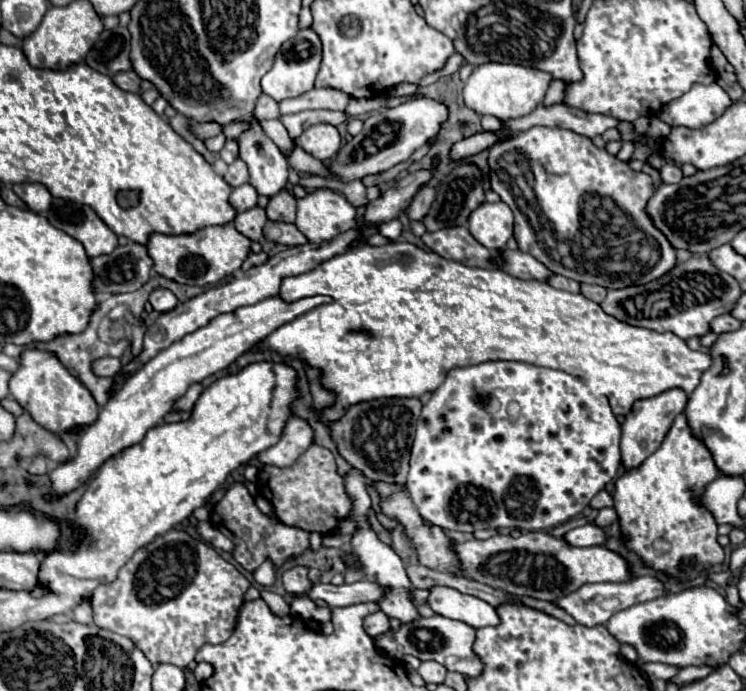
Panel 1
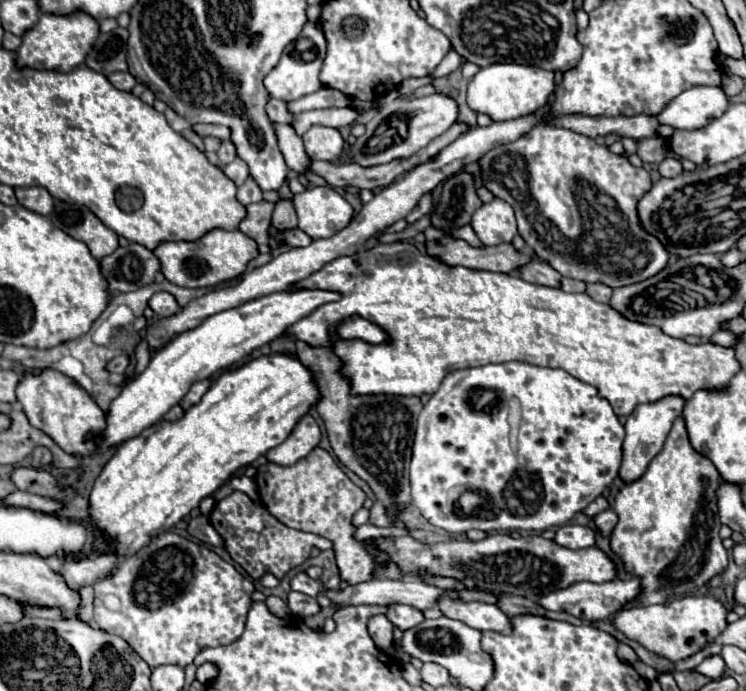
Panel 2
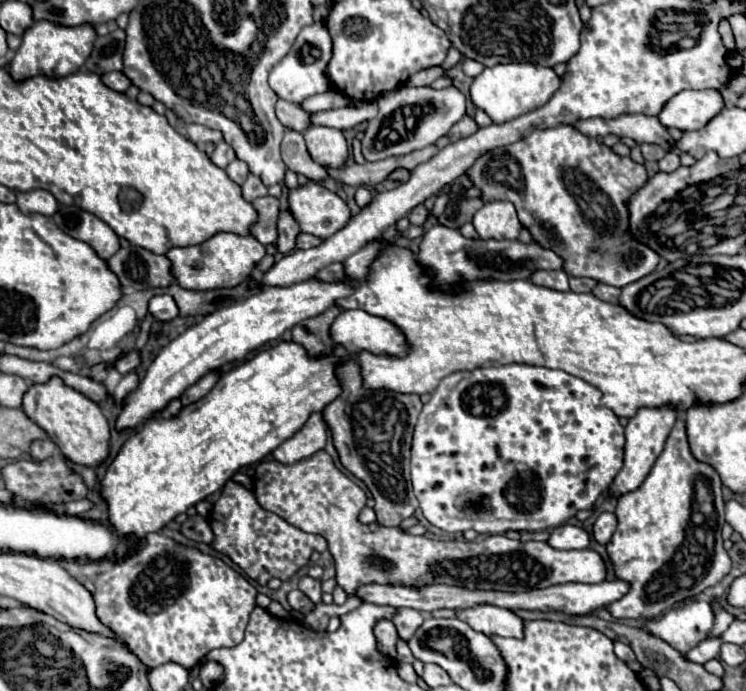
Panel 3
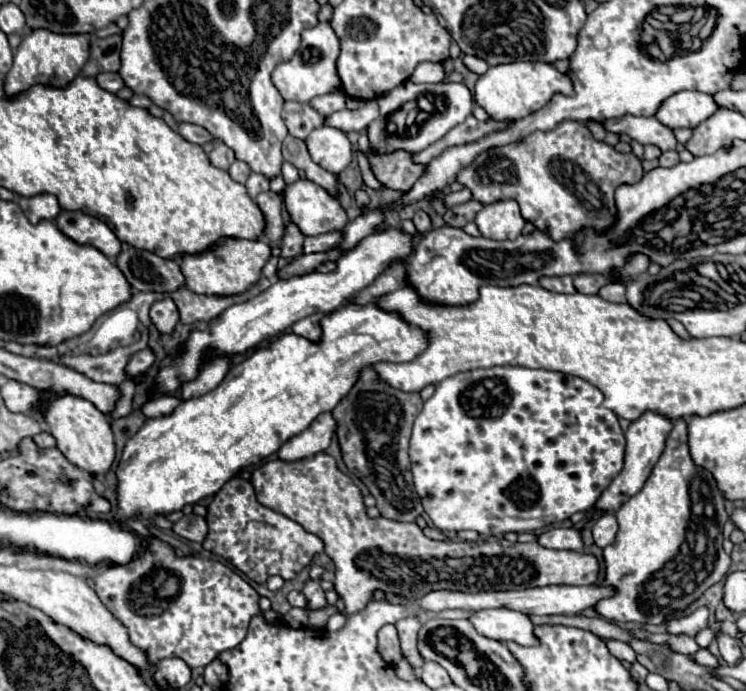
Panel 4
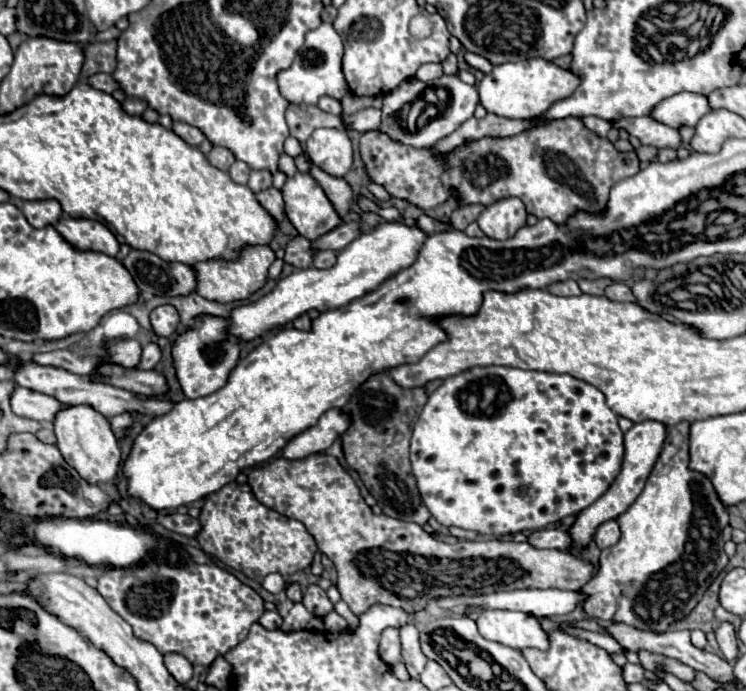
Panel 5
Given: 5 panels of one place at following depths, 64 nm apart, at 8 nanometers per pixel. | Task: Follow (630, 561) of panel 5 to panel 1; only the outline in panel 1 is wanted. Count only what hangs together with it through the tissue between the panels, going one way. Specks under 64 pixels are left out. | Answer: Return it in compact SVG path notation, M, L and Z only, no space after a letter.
M680 412L660 448L652 452L640 466L622 470L616 480L614 508L620 518L622 532L630 538L628 548L634 550L646 564L664 572L668 582L688 582L694 576L724 560L724 550L718 544L716 524L710 512L702 512L692 502L694 492L702 492L718 476L712 452L692 432L684 412Z

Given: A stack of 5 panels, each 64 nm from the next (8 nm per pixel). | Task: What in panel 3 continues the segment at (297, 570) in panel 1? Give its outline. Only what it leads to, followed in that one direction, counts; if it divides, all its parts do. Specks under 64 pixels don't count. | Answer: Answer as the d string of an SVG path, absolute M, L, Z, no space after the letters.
M302 576L298 580L298 590L302 590L314 604L320 604L320 596L322 596L322 590L320 590L320 580L314 580L310 576Z

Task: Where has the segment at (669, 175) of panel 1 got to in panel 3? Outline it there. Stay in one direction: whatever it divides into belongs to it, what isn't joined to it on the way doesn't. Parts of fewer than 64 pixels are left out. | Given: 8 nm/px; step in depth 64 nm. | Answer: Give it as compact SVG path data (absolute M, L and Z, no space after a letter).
M668 152L658 164L660 164L662 172L674 172L676 168L680 168L680 158L676 152Z

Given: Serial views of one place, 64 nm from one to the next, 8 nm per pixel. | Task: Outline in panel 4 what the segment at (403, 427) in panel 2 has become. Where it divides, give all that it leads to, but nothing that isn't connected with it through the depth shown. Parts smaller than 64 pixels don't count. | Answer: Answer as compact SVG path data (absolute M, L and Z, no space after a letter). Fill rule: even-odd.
M314 314L314 316L306 316L300 322L296 322L292 326L292 332L310 340L310 342L318 342L322 338L322 328L320 328L320 320L324 318L324 314ZM362 368L352 390L330 412L336 420L336 436L346 468L356 474L376 498L380 516L396 522L412 522L420 516L422 504L414 492L408 460L412 424L422 410L420 394L402 392L382 384L372 368Z

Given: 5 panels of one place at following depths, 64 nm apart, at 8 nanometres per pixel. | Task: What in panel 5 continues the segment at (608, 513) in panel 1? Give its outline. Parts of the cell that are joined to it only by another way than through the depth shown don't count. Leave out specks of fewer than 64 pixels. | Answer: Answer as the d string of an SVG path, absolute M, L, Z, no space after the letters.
M606 520L606 522L602 522L602 524L596 528L596 532L594 532L594 540L596 540L596 546L598 546L600 550L614 546L614 544L618 542L618 536L620 536L620 528L618 528L616 520Z

